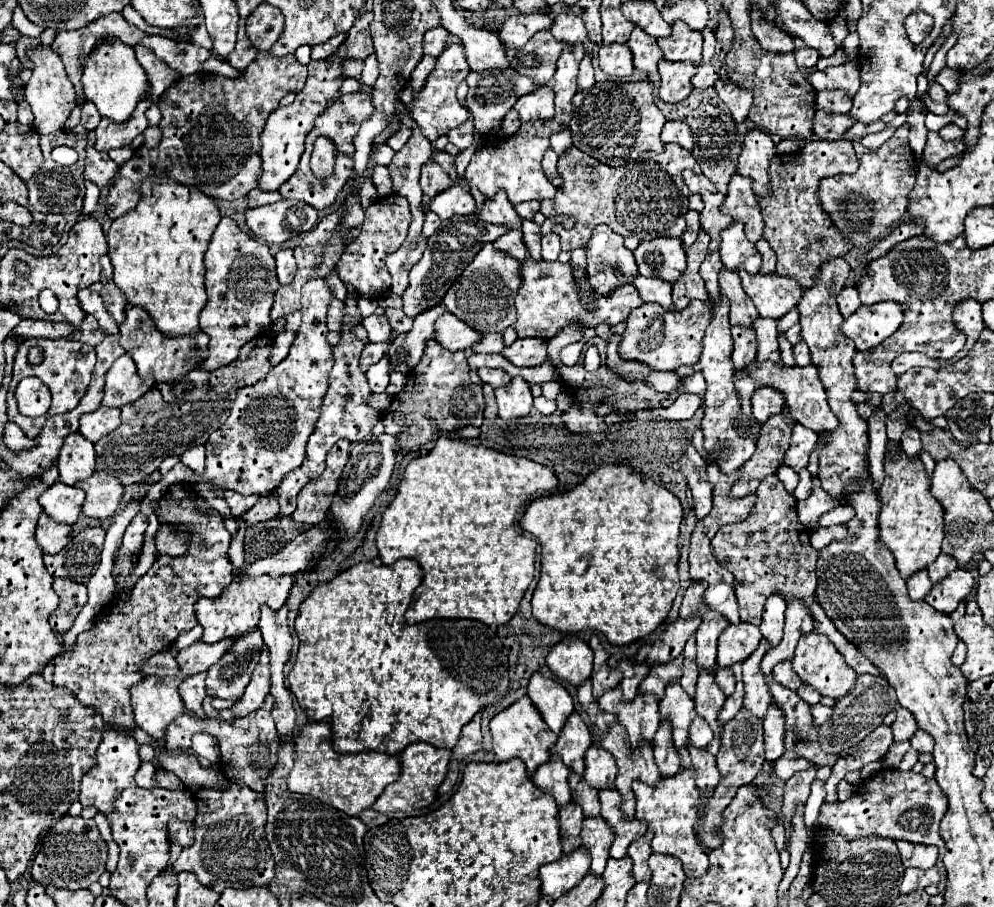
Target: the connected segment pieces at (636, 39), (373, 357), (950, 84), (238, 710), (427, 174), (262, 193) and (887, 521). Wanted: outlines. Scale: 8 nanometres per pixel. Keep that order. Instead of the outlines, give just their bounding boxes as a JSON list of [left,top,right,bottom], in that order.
[[628,26,662,74],[360,334,396,372],[934,68,958,92],[232,650,270,716],[420,162,454,212],[248,188,282,208],[878,442,944,580]]

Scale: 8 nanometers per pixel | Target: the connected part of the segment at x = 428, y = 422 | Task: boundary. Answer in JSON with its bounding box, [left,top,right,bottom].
[380,340,484,448]

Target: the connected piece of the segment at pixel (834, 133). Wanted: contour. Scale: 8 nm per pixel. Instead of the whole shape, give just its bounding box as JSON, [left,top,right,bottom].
[812,110,856,140]

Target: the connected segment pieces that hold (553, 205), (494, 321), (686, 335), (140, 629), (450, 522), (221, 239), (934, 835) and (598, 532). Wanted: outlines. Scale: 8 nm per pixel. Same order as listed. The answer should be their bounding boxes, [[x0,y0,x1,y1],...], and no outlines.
[[540,144,716,250],[444,242,522,332],[618,300,708,370],[54,484,234,728],[376,436,556,626],[198,218,280,372],[820,768,948,848],[520,464,682,646]]

